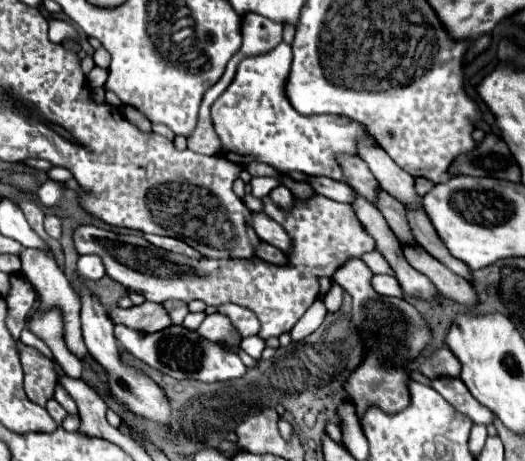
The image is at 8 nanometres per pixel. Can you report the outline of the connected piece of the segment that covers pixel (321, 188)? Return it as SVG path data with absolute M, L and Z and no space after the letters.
M307 177L307 183L313 187L317 195L323 195L327 199L341 201L341 203L353 203L355 199L353 189L343 181L333 181L329 177Z

